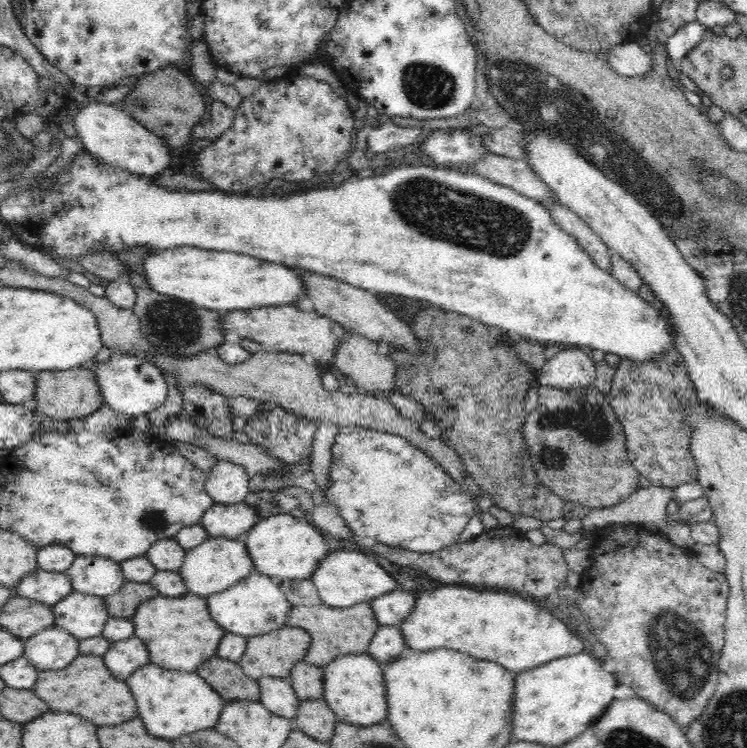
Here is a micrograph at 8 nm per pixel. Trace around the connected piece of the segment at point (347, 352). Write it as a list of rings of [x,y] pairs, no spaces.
[[[346,329],[346,338],[336,348],[332,366],[336,366],[355,386],[368,392],[379,390],[382,392],[394,391],[396,387],[396,364],[390,359],[383,345],[379,342],[366,339],[360,333]]]

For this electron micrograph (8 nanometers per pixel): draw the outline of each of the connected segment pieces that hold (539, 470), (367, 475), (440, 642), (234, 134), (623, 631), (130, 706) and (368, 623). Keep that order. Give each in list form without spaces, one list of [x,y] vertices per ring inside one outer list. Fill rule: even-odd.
[[[540,384],[539,406],[522,426],[526,449],[530,453],[533,470],[541,484],[547,486],[564,502],[572,501],[588,509],[606,508],[628,500],[640,488],[640,472],[628,460],[626,437],[609,398],[592,386],[585,389],[561,389]]]
[[[358,425],[341,427],[334,440],[331,463],[330,484],[328,488],[325,488],[325,491],[322,492],[323,497],[325,502],[335,506],[339,510],[346,526],[350,528],[350,532],[352,532],[354,536],[366,536],[366,538],[374,538],[374,540],[380,542],[380,544],[392,546],[392,548],[404,548],[404,550],[428,554],[428,552],[438,552],[438,550],[442,550],[442,548],[448,548],[454,543],[458,543],[460,534],[463,532],[464,528],[466,528],[468,522],[470,522],[470,518],[474,516],[476,501],[475,499],[471,499],[470,496],[465,496],[462,492],[462,484],[457,483],[433,458],[430,458],[426,452],[422,452],[420,448],[416,448],[416,445],[412,444],[404,437],[388,432],[377,431],[376,429],[362,428]]]
[[[442,585],[431,591],[422,590],[422,594],[418,592],[413,609],[414,612],[399,625],[409,649],[416,651],[452,649],[469,654],[478,660],[500,664],[514,675],[555,658],[572,656],[586,650],[582,646],[587,644],[586,641],[576,631],[572,632],[566,623],[552,616],[548,610],[540,608],[537,601],[515,593],[488,591],[488,589],[478,591],[468,586]]]
[[[291,69],[284,77],[263,80],[251,95],[243,98],[240,106],[235,108],[234,124],[223,136],[199,152],[194,167],[204,180],[216,186],[216,190],[226,193],[243,194],[256,184],[268,183],[272,178],[288,182],[316,178],[334,172],[342,160],[349,158],[354,120],[346,99],[334,93],[326,81],[301,76]]]
[[[611,523],[606,527],[598,527],[593,531],[595,543],[590,550],[592,564],[590,568],[581,574],[579,587],[574,594],[575,606],[580,613],[586,617],[587,625],[597,642],[603,649],[603,654],[599,655],[603,663],[612,670],[618,684],[631,686],[636,692],[636,697],[652,702],[654,708],[665,712],[675,720],[678,727],[687,727],[694,720],[698,719],[704,712],[708,700],[712,698],[718,684],[718,665],[725,643],[725,622],[727,620],[727,600],[729,598],[729,582],[726,575],[706,568],[696,556],[686,554],[685,548],[680,548],[672,544],[669,539],[660,532],[647,531],[635,523]]]
[[[80,654],[66,668],[37,671],[32,689],[54,712],[72,712],[98,726],[112,726],[136,716],[136,702],[128,688],[125,681],[118,680],[108,670],[103,656]]]
[[[322,602],[317,605],[300,605],[291,608],[287,616],[290,627],[303,628],[311,638],[309,649],[303,660],[317,667],[325,667],[331,660],[342,655],[362,655],[367,653],[369,644],[380,628],[374,611],[368,602],[353,604],[351,607],[336,608]]]

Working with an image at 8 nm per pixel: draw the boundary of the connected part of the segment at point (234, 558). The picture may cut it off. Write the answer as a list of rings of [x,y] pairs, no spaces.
[[[209,537],[194,548],[186,550],[184,562],[178,571],[188,593],[207,597],[238,584],[254,568],[254,561],[243,541],[226,537]]]

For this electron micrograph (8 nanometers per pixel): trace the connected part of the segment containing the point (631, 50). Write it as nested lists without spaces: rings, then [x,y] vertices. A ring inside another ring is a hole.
[[[626,41],[600,54],[610,63],[610,67],[624,77],[640,77],[653,70],[652,54],[635,41]]]

